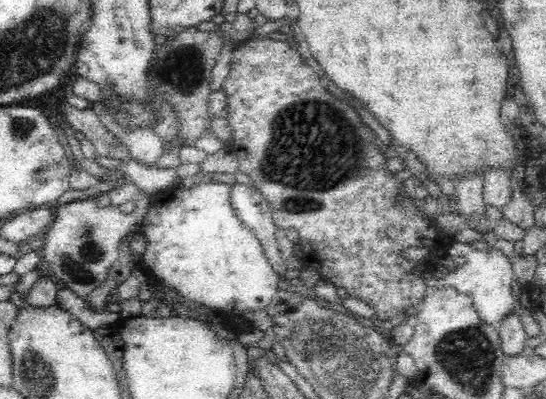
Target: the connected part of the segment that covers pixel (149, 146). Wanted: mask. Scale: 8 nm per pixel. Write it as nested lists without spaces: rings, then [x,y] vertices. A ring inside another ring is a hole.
[[[100,102],[92,103],[89,107],[94,110],[94,113],[111,134],[122,141],[122,145],[127,146],[131,159],[150,162],[150,158],[158,158],[158,150],[162,150],[165,143],[154,134],[152,128],[127,130],[116,124]]]

